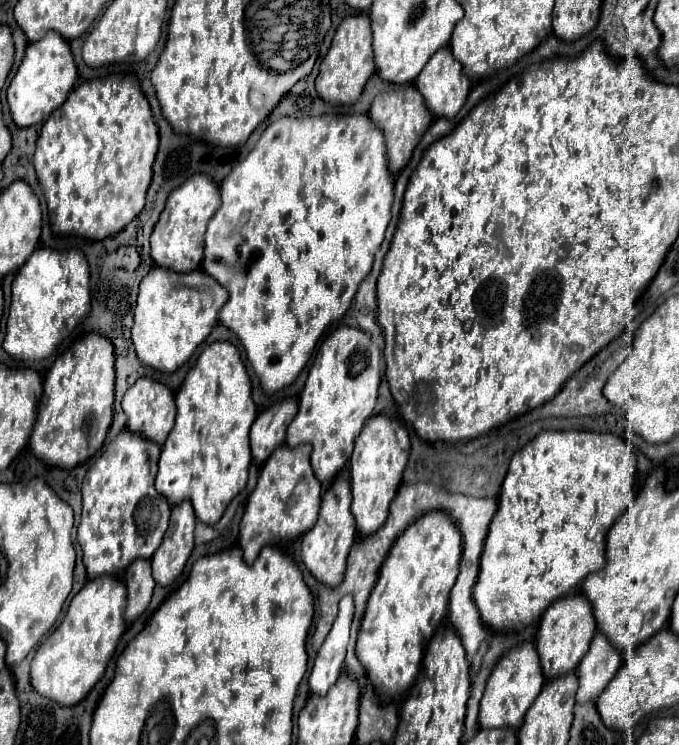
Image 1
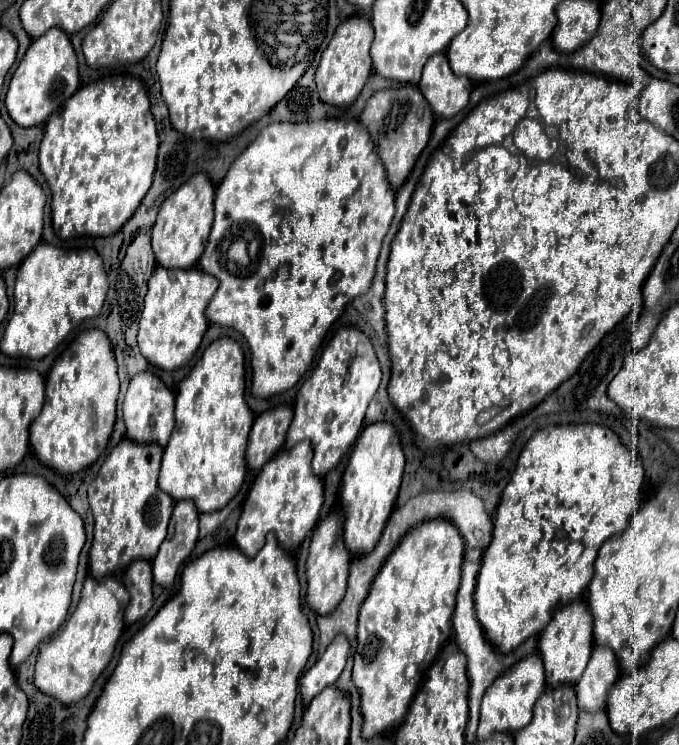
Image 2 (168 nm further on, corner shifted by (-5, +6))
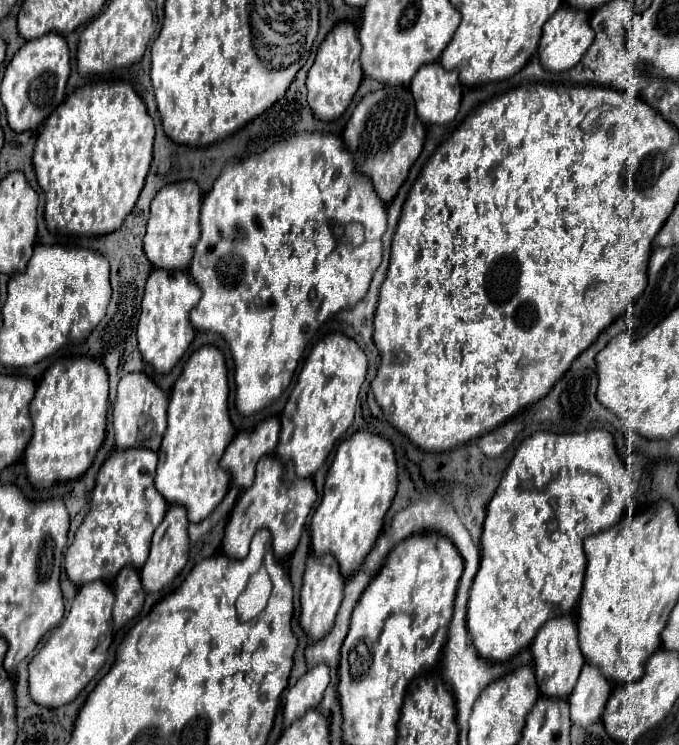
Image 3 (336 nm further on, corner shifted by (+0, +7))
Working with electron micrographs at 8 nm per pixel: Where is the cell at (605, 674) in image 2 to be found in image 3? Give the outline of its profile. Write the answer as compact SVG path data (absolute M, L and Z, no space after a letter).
M586 663L578 677L578 683L568 697L570 717L574 725L588 727L602 717L606 699L610 697L612 683L598 671L598 667Z

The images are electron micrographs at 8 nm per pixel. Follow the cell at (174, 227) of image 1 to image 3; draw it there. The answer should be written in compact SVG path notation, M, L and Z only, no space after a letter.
M190 179L162 187L162 191L158 191L158 195L152 199L152 213L144 235L144 253L156 269L186 271L190 267L194 247L200 239L200 205L200 187Z

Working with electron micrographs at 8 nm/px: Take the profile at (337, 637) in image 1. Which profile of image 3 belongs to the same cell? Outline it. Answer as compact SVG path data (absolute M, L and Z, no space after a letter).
M318 665L298 679L298 683L286 693L286 703L284 703L286 727L294 719L302 717L308 709L318 707L318 703L322 701L324 689L328 687L328 681L330 681L330 671L326 665Z

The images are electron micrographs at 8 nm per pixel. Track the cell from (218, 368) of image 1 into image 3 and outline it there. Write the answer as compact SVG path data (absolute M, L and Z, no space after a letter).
M204 345L190 355L170 393L168 427L156 467L156 489L168 503L182 503L190 515L190 523L204 521L228 491L230 473L220 467L220 457L232 437L234 427L228 417L226 361L222 351Z

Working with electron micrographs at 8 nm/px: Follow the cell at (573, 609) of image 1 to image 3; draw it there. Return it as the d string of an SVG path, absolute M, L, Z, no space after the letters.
M564 615L558 619L550 619L550 623L546 623L542 631L538 631L530 649L534 655L534 675L536 675L540 693L546 697L566 699L570 691L574 691L576 679L584 667L584 655L578 647L578 629L576 629L574 617Z

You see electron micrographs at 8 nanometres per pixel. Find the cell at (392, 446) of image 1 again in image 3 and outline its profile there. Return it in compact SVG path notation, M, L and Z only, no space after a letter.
M358 431L340 443L326 473L322 501L310 521L312 555L334 555L344 577L350 577L354 571L358 571L384 527L384 517L392 505L396 487L398 467L388 439L368 431Z

